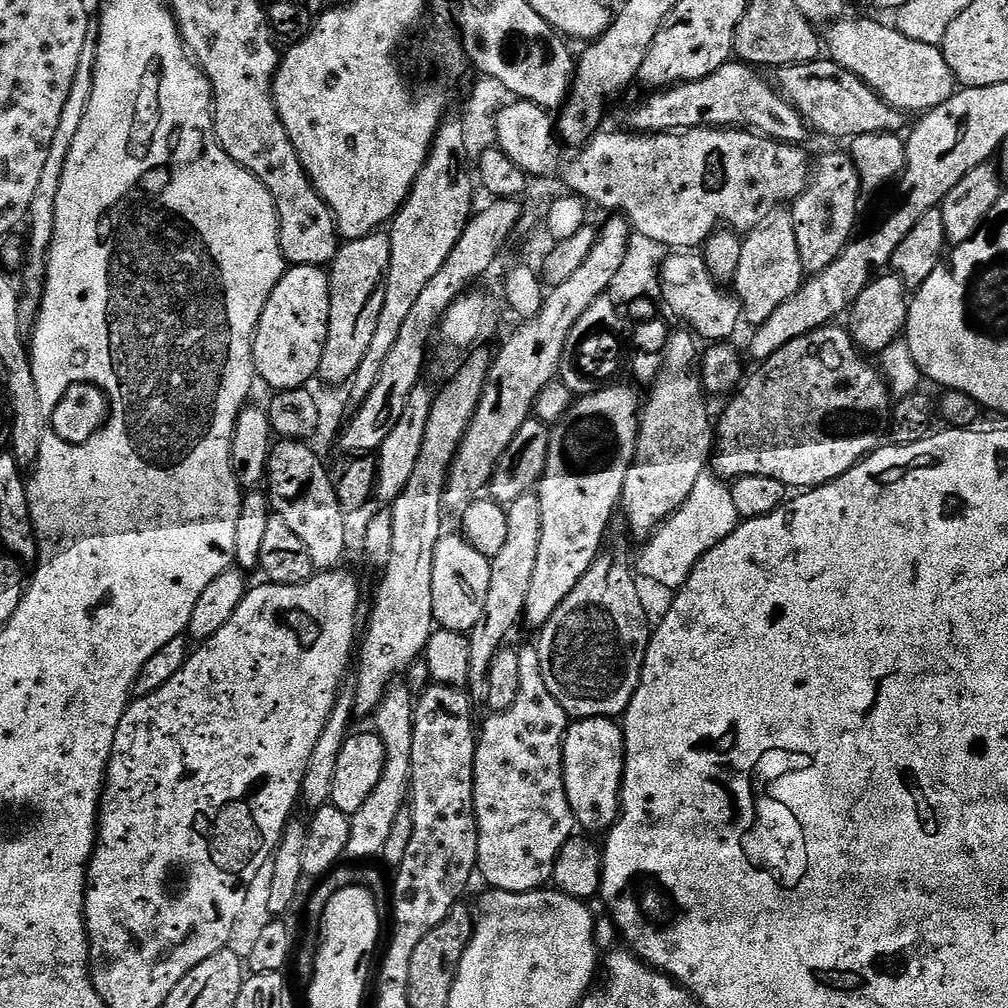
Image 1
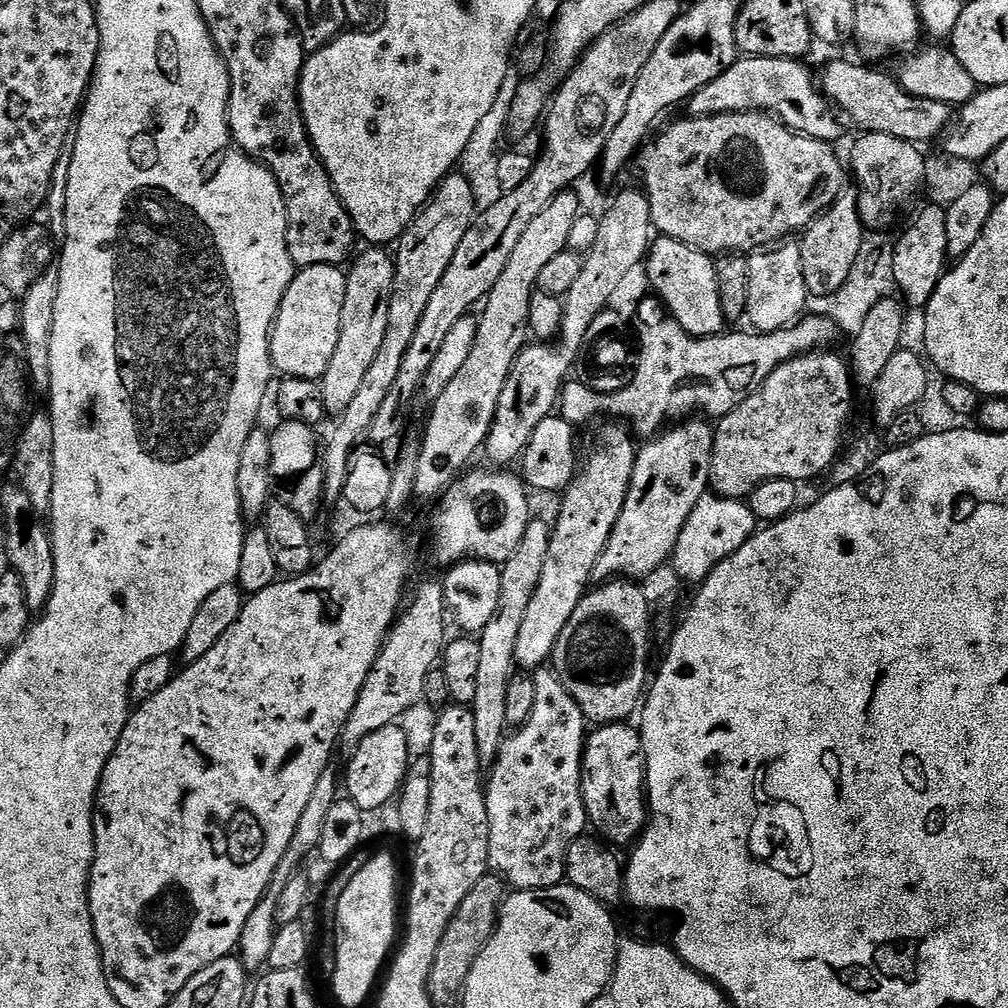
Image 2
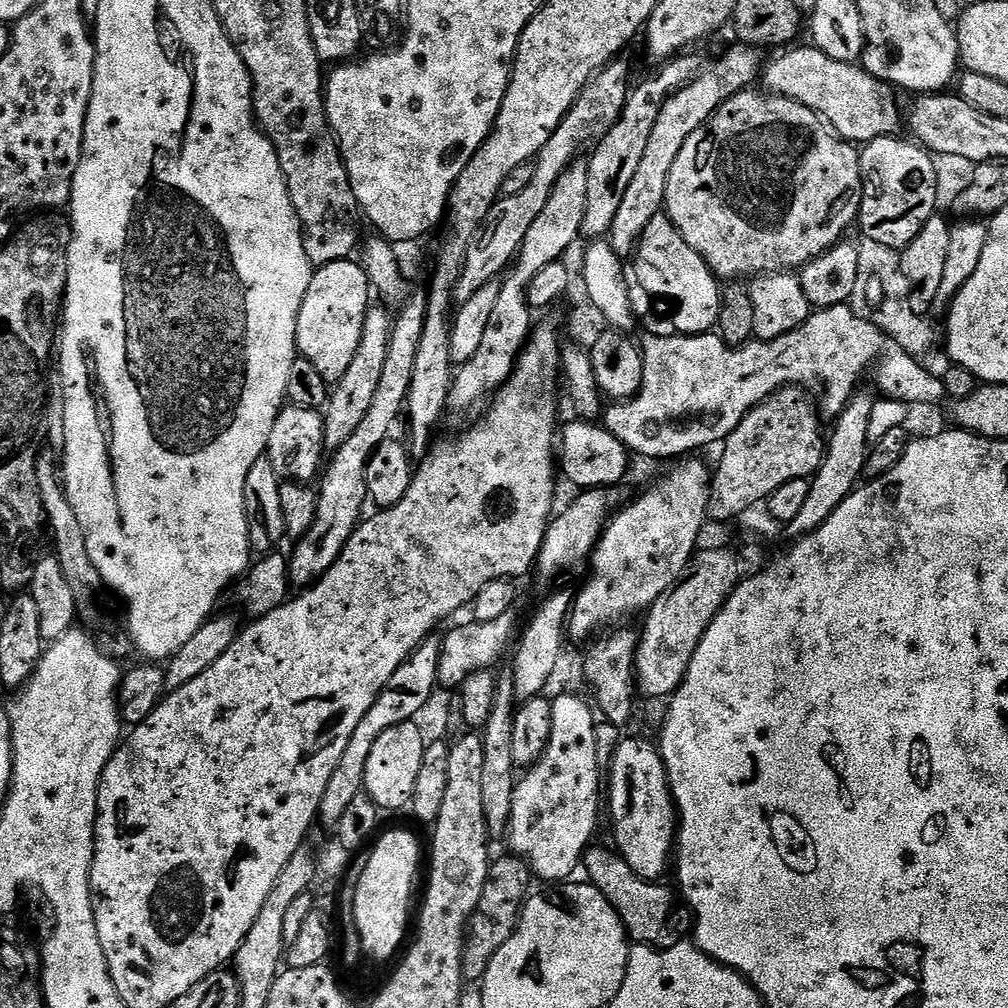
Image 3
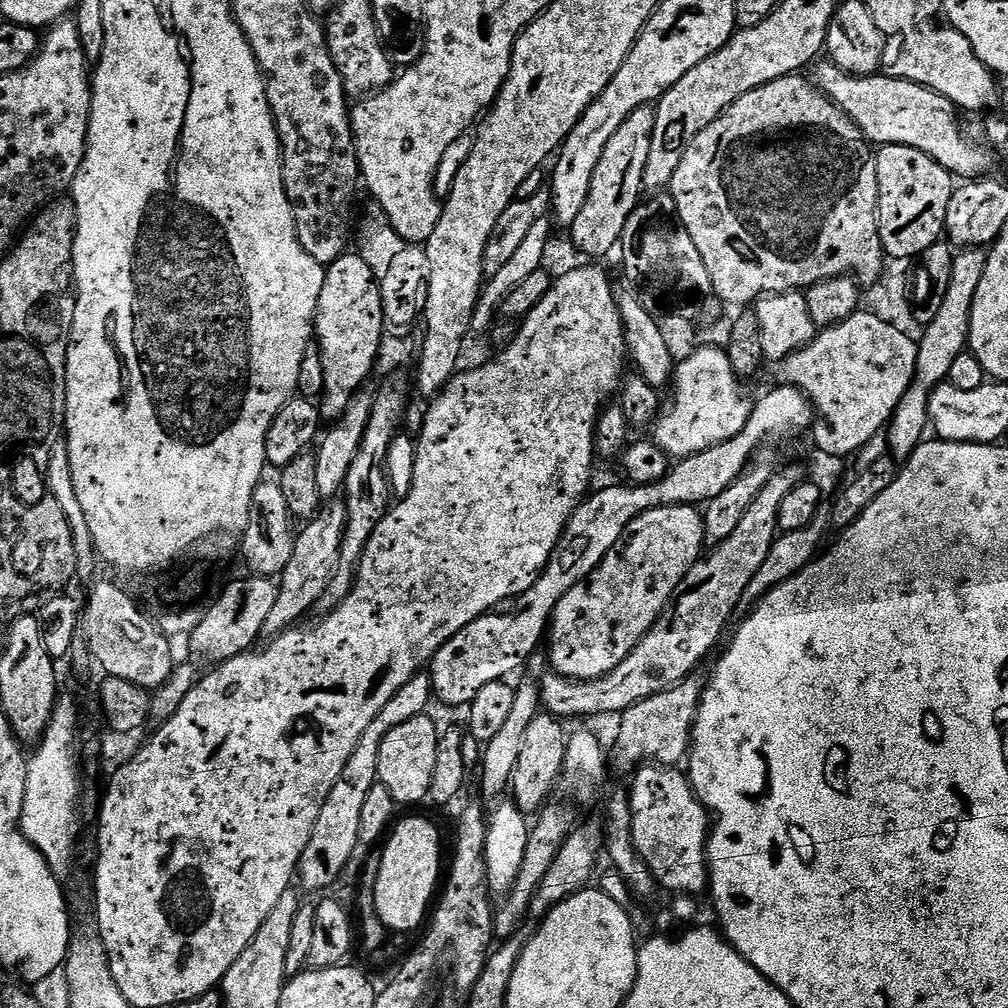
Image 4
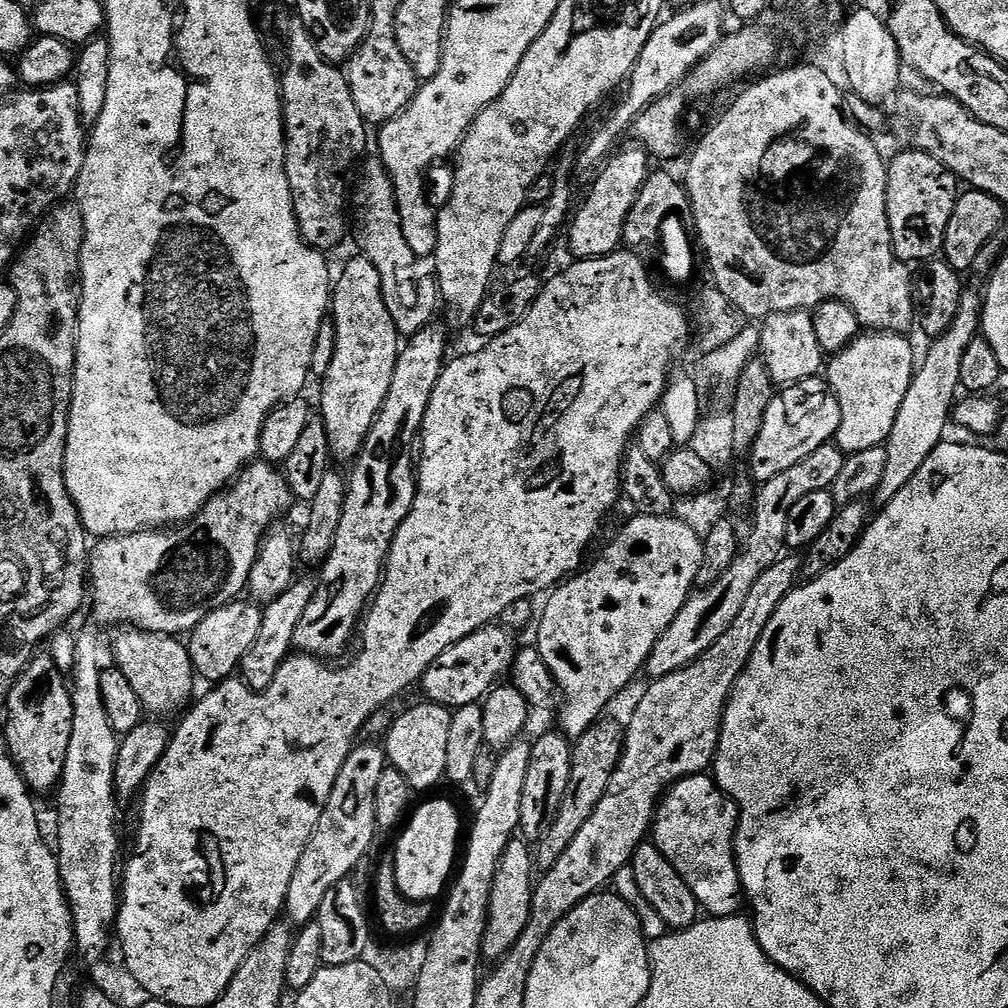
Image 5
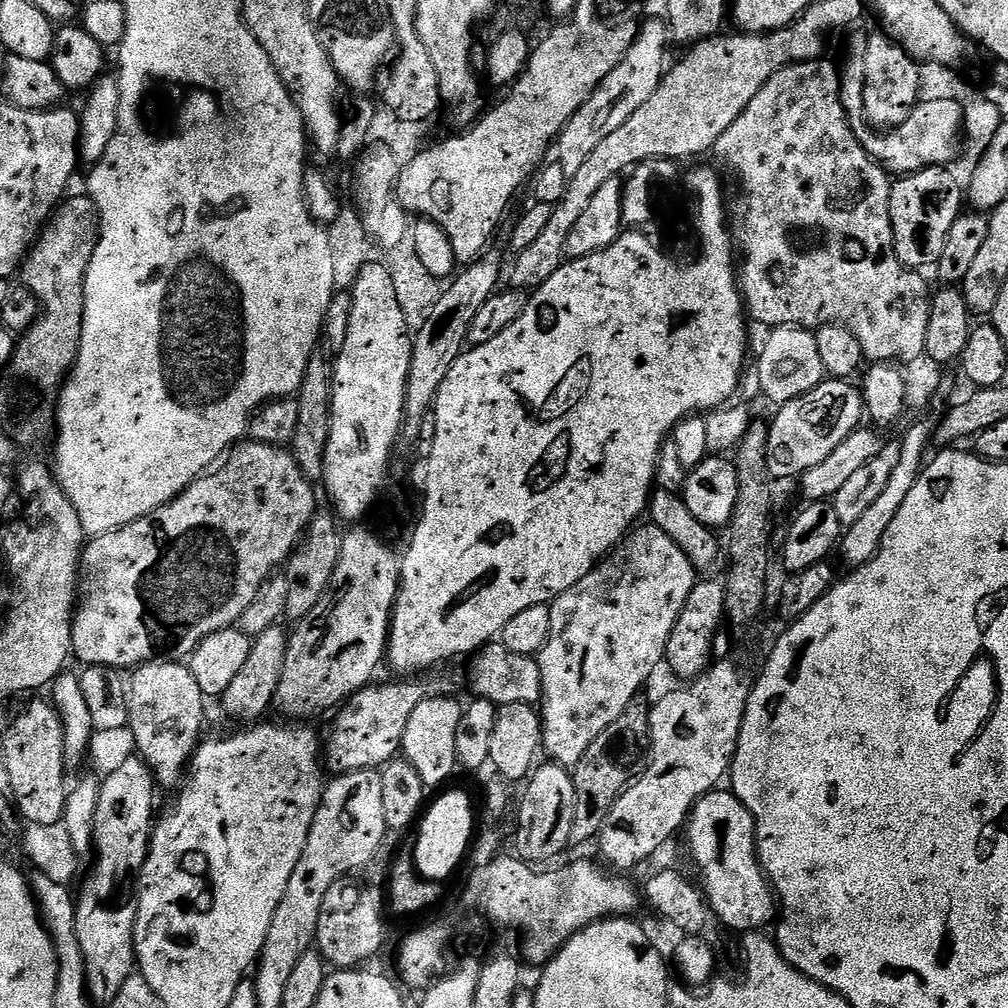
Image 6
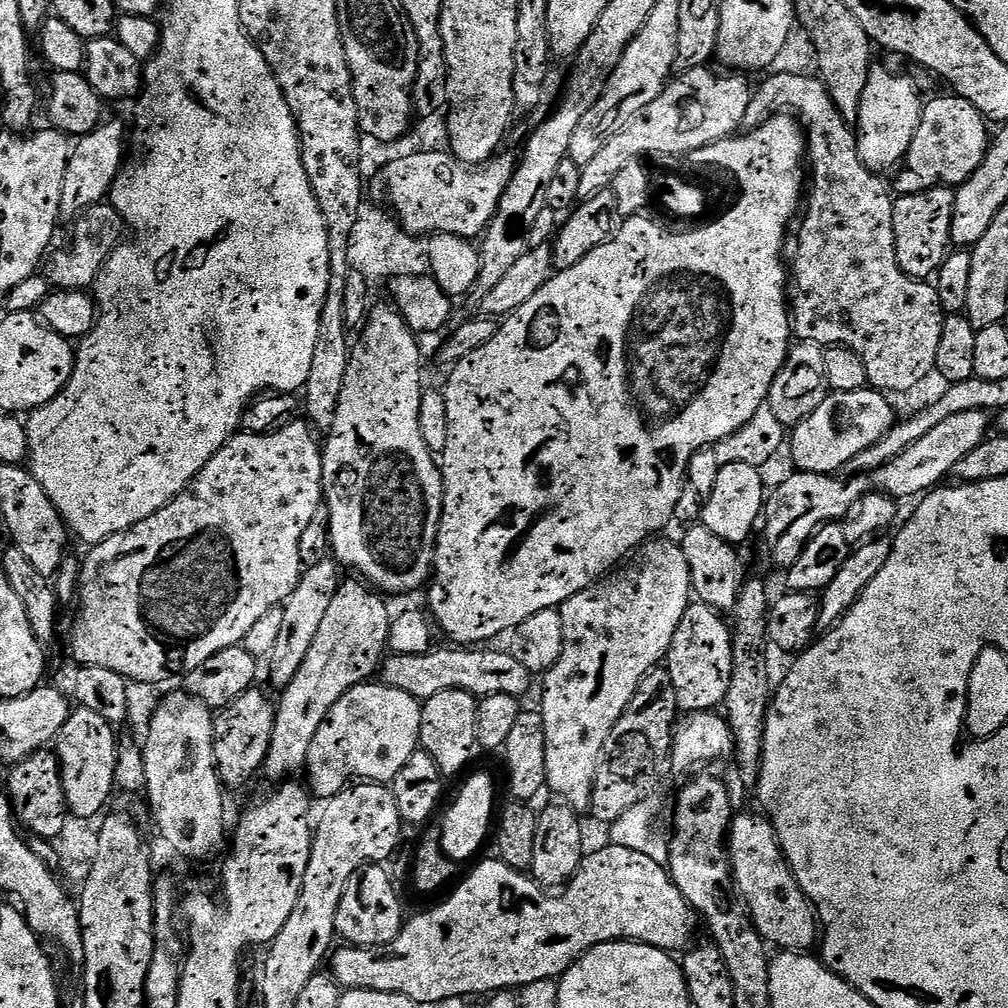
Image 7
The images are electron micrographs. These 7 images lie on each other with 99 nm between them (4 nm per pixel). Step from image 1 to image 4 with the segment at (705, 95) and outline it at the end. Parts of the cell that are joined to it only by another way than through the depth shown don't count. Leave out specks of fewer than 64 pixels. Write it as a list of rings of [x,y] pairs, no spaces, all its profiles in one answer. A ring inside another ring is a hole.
[[[831,62],[819,64],[815,65],[815,68],[817,67],[816,76],[814,75],[816,87],[821,92],[825,92],[851,118],[863,139],[876,146],[897,144],[898,146],[910,146],[914,150],[922,150],[922,154],[934,158],[934,162],[938,162],[956,178],[984,178],[991,173],[988,171],[992,168],[992,160],[994,161],[993,153],[983,143],[975,144],[970,137],[960,136],[960,120],[956,117],[958,109],[950,102],[950,98],[921,84],[915,84],[909,80],[898,80],[895,76],[887,74],[852,76]]]

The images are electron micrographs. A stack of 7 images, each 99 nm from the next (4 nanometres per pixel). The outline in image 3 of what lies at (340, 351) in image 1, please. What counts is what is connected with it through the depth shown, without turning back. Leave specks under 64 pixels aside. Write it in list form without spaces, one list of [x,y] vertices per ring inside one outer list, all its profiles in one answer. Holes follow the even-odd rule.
[[[376,306],[369,307],[364,316],[364,329],[360,345],[354,354],[354,362],[350,362],[346,374],[342,374],[342,378],[335,381],[322,412],[325,445],[339,446],[343,444],[354,434],[354,430],[362,422],[363,416],[374,400],[375,390],[378,388],[379,378],[382,376],[382,368],[386,364],[389,335],[390,316],[388,318],[387,314]]]

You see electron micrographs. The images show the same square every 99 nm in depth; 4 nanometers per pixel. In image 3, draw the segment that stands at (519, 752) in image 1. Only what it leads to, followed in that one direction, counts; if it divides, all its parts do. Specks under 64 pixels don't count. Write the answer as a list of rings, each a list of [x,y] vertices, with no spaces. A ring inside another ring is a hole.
[[[560,696],[551,701],[550,738],[546,750],[517,779],[512,794],[512,813],[508,819],[506,839],[513,853],[528,865],[533,877],[539,880],[564,882],[572,871],[579,869],[586,849],[593,843],[596,819],[602,816],[602,763],[596,753],[594,740],[597,717],[594,708],[580,696]]]

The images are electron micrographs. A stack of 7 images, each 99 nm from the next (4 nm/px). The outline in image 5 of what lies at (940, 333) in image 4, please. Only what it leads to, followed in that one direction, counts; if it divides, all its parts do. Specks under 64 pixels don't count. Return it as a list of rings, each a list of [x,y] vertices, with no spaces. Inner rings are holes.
[[[965,291],[961,295],[960,309],[954,322],[950,322],[943,334],[931,341],[926,360],[913,373],[910,386],[906,390],[906,398],[902,398],[902,402],[896,407],[894,430],[890,430],[888,442],[883,445],[886,450],[886,468],[874,491],[877,505],[889,504],[894,494],[898,494],[898,490],[902,490],[902,486],[906,486],[906,482],[910,482],[910,478],[914,478],[914,474],[922,470],[926,458],[930,458],[932,451],[945,439],[944,431],[948,424],[950,428],[952,409],[958,400],[956,392],[961,391],[959,375],[962,358],[981,328],[981,293]]]

